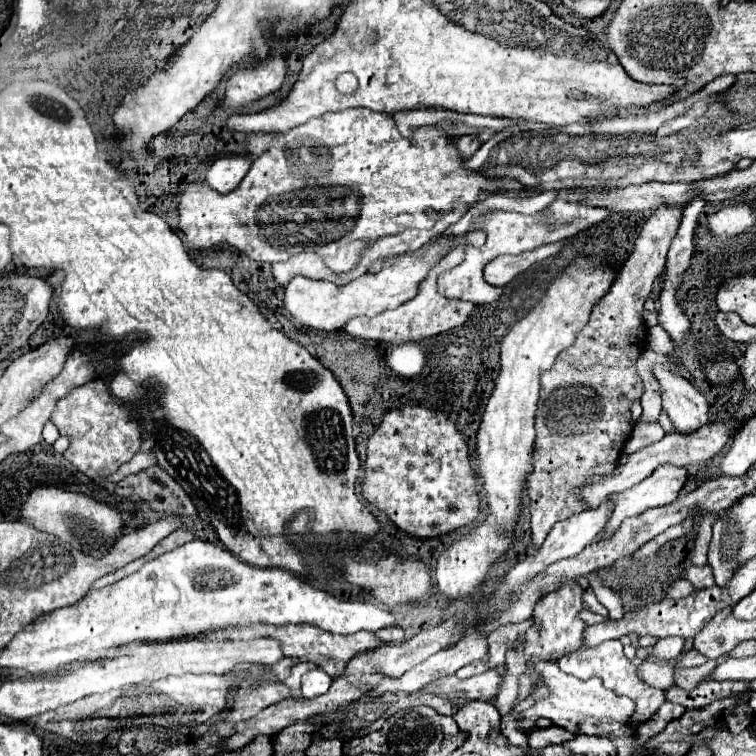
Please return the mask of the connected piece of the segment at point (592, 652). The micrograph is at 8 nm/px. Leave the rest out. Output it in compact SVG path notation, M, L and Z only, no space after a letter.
M608 640L608 642L602 642L600 646L596 648L590 648L590 650L580 650L580 652L572 652L568 656L564 656L560 662L558 662L558 668L566 674L572 674L572 676L578 676L578 678L590 678L590 676L598 676L602 678L604 686L620 696L628 696L634 700L636 708L634 708L634 718L638 718L638 722L644 722L648 720L658 708L660 704L664 704L664 692L662 690L656 690L656 688L650 688L646 686L638 676L636 676L636 666L624 656L624 650L622 650L622 642L620 640Z

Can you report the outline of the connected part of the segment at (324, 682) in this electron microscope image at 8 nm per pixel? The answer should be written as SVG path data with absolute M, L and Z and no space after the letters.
M310 670L302 676L302 696L304 698L316 698L324 692L328 692L332 684L332 678L324 670Z

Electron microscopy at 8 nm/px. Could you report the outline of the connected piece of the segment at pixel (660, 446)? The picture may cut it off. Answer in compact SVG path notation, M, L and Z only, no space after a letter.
M734 420L734 422L716 422L716 424L706 424L702 428L698 428L694 434L684 436L684 434L676 434L670 432L666 434L660 442L646 446L634 454L628 456L628 462L624 466L618 466L614 470L614 474L606 476L606 478L590 478L590 482L586 482L586 486L582 486L580 490L580 498L584 508L596 508L600 506L610 494L614 492L622 492L628 490L630 486L642 482L646 476L650 476L660 464L674 464L674 466L688 466L688 464L698 464L698 462L706 462L710 458L714 458L724 446L726 442L730 442L730 438L734 436L734 432L738 430L738 426L742 426L744 420Z

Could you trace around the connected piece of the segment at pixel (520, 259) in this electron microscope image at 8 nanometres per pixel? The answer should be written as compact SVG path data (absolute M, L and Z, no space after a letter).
M572 238L560 240L556 244L546 244L546 246L540 246L538 250L532 250L532 252L526 252L526 254L518 254L518 256L498 256L498 258L490 260L490 264L484 266L484 280L488 284L494 284L494 286L506 286L518 274L528 270L532 264L542 262L544 258L548 258L552 254L558 254L560 248L566 246L570 240Z

